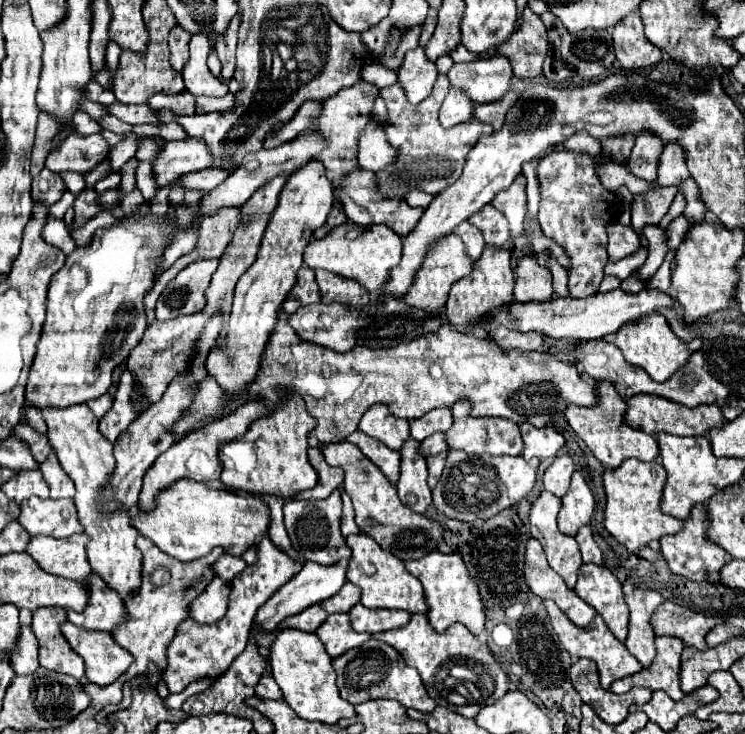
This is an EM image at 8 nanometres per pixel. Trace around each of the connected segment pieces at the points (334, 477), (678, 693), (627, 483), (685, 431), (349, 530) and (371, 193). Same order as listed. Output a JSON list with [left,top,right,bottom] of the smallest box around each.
[[297,447,343,499],[611,637,685,701],[603,459,683,553],[625,395,725,437],[341,493,359,537],[335,167,423,237]]

